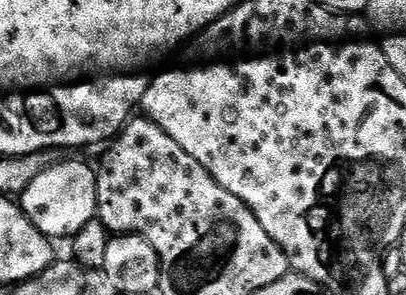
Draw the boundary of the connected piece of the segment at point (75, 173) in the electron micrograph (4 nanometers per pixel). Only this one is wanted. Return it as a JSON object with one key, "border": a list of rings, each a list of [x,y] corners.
{"border":[[[72,159],[69,163],[58,161],[52,167],[47,167],[18,196],[20,208],[26,217],[53,241],[67,240],[82,230],[96,214],[96,171],[86,164]]]}

